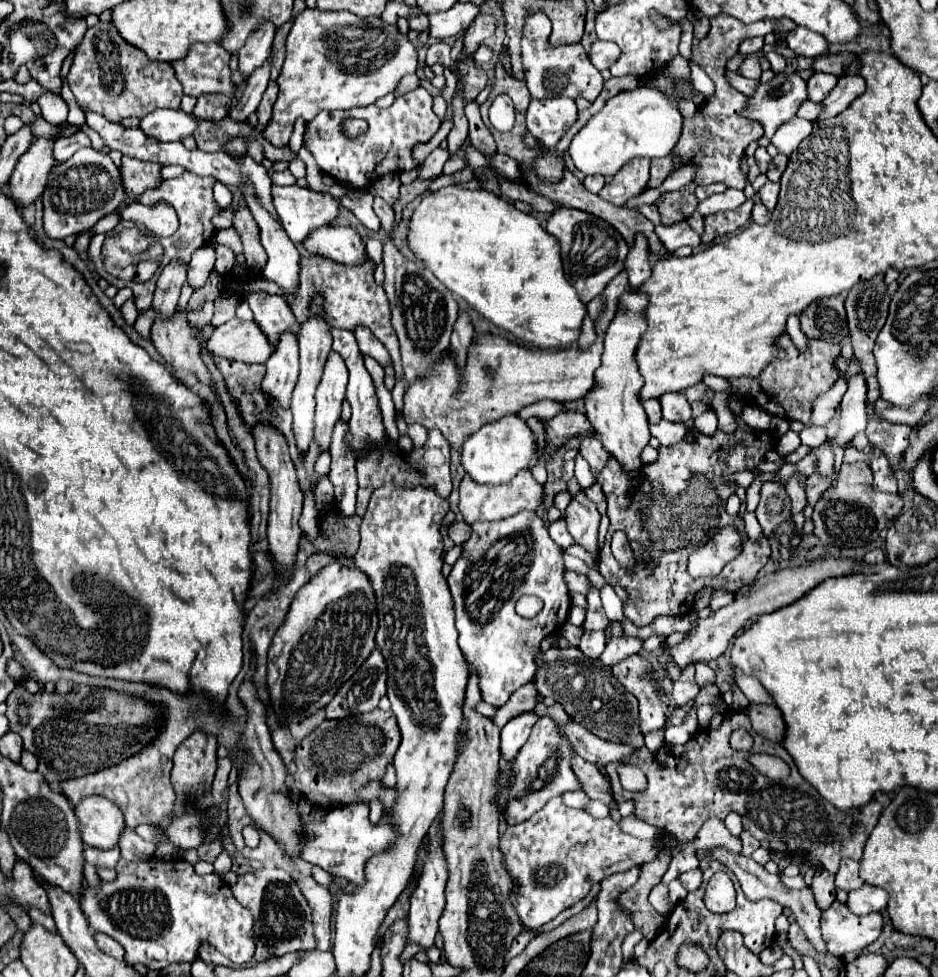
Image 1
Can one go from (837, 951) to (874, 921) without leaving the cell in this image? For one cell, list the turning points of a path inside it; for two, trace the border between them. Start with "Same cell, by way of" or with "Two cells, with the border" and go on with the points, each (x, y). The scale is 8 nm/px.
Same cell, by way of (855, 932)

